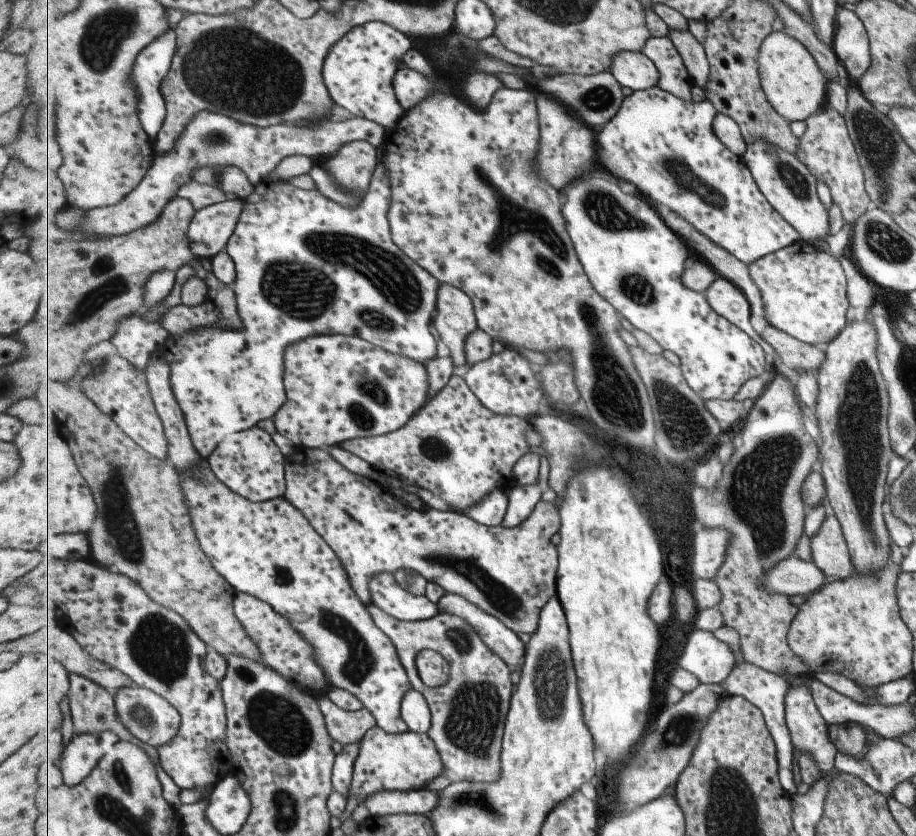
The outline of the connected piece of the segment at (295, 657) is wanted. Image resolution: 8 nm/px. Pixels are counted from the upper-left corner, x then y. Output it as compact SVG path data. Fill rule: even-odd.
M243 591L237 592L234 605L237 618L240 618L241 624L245 630L248 630L253 642L259 646L263 654L263 662L268 667L276 670L299 690L316 699L328 696L333 690L333 684L325 676L325 670L315 662L313 646L301 636L301 632L293 628L293 624L287 618L283 618L269 602Z

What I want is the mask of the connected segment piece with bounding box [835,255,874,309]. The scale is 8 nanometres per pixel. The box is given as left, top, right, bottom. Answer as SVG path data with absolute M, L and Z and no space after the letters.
M843 255L835 257L835 260L841 264L843 274L845 274L845 282L847 282L847 302L851 308L866 308L868 309L873 301L872 284L859 274L859 270L855 268L855 264Z

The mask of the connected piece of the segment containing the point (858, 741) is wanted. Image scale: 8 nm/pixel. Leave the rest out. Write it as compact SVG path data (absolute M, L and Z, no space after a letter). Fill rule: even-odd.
M846 722L839 725L828 725L828 734L836 750L859 758L867 746L867 734L859 723Z

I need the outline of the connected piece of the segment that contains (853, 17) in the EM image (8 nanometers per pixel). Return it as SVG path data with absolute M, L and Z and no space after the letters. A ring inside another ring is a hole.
M838 4L833 30L831 47L837 63L845 68L850 81L855 83L871 62L867 33L857 15Z

